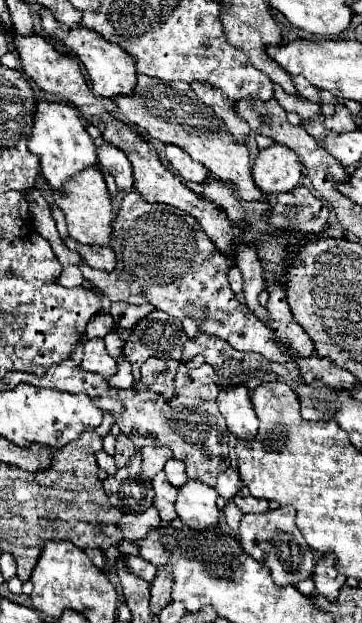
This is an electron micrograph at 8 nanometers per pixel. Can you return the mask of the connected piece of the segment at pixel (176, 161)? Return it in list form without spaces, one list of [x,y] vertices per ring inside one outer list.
[[[166,144],[166,160],[176,170],[176,174],[186,182],[200,182],[202,184],[208,178],[206,166],[192,160],[190,154],[186,154],[182,148],[178,148],[174,144]]]

